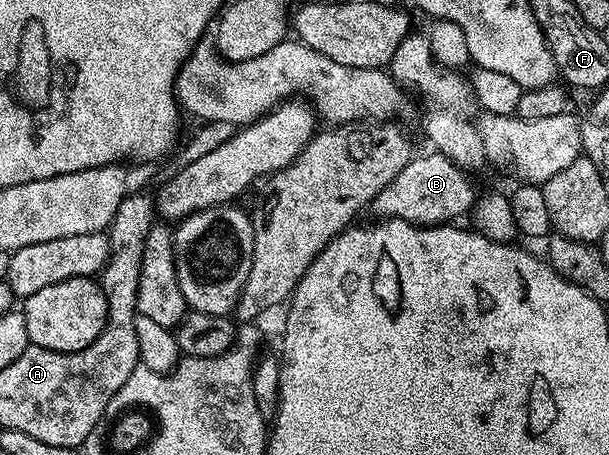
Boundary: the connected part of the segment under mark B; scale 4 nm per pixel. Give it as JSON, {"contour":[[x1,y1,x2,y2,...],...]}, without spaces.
{"contour":[[428,151,425,157,420,155,413,156,410,163,406,163,406,167,402,167,402,171,398,171,398,175,394,175,394,179,390,179,390,183,386,183,386,187,382,187,382,191,378,191,378,195,372,200,371,212,376,212,377,218,394,218,409,221,411,225,427,227,430,225,447,225,455,222,456,217,471,214,477,200,478,192,472,186,472,181,467,172,461,169,459,165,453,163,449,157,444,157,441,153]]}

